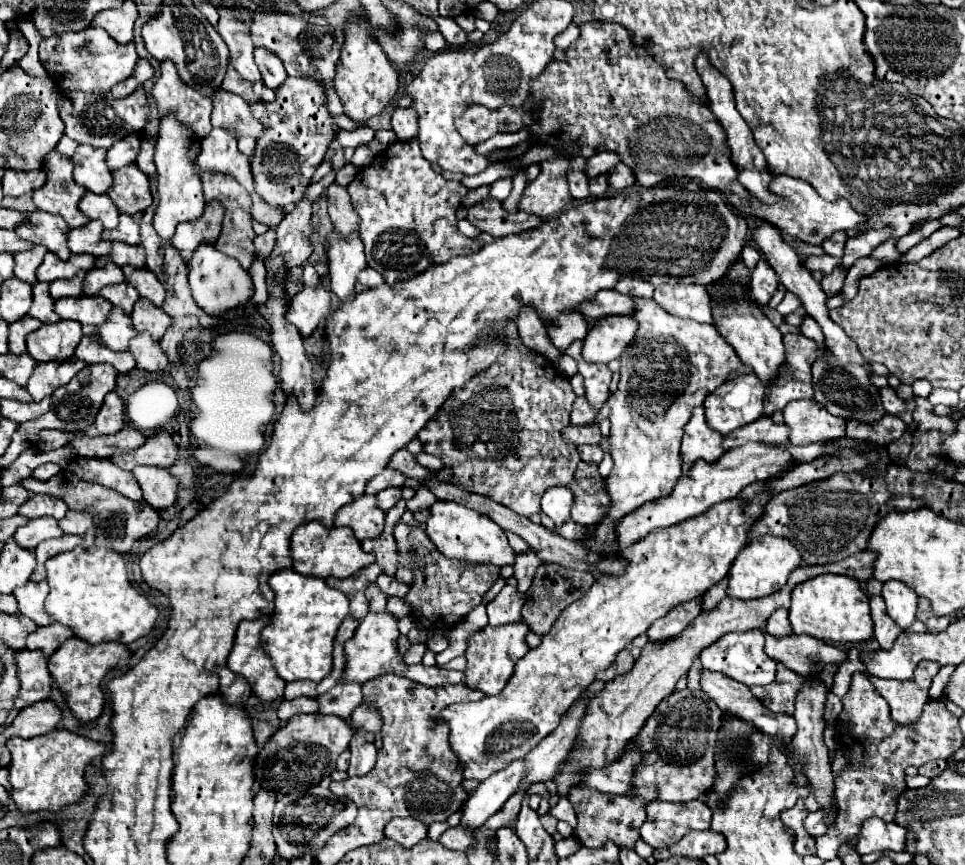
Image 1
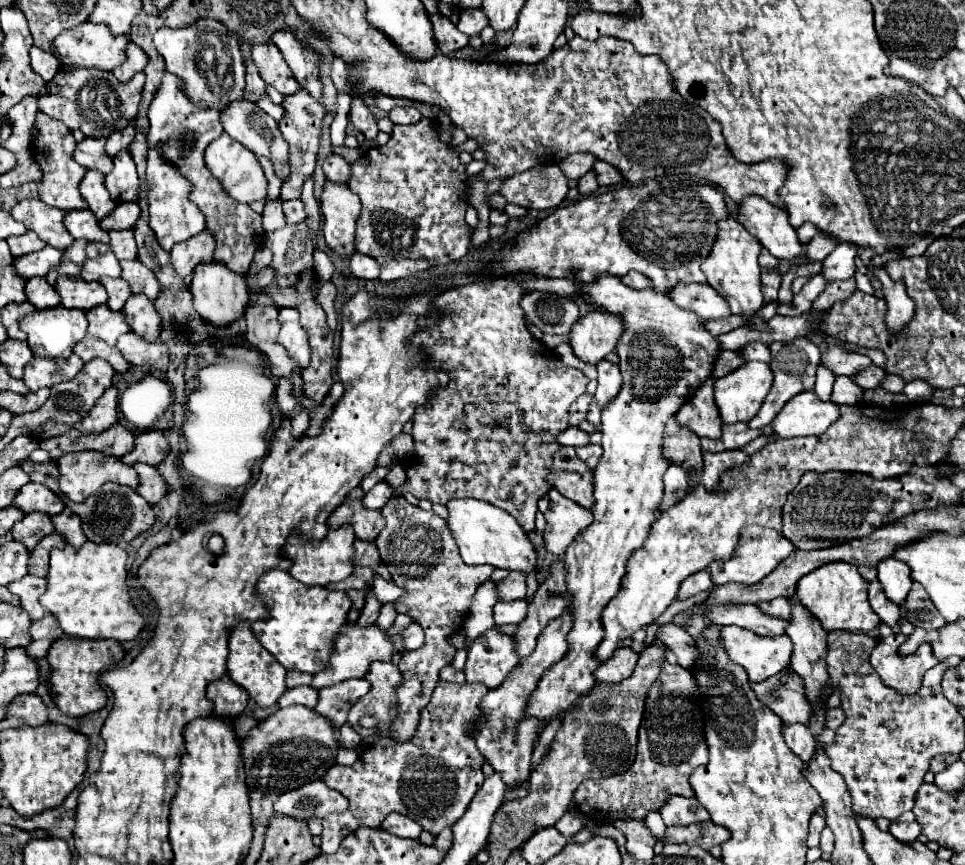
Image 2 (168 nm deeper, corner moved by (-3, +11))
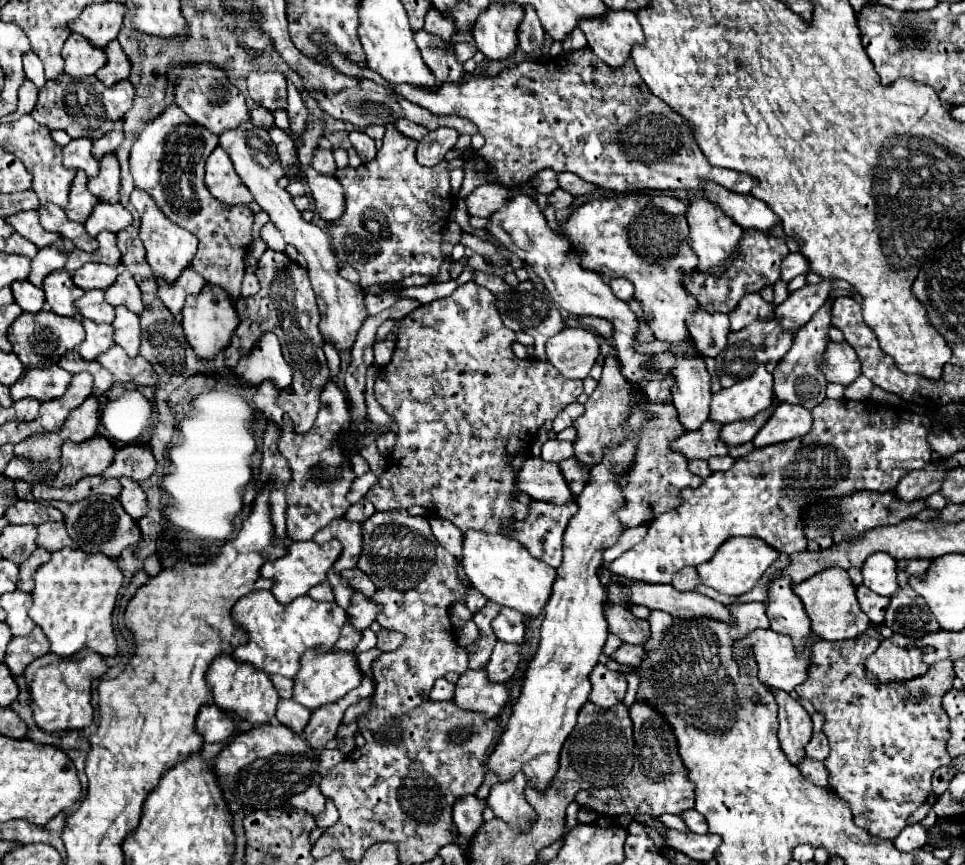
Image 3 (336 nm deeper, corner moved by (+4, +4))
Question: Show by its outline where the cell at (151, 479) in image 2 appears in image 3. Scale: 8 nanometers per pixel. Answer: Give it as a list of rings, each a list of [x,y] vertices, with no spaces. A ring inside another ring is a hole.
[[[122,477],[120,483],[122,483],[122,493],[120,493],[118,499],[120,499],[124,511],[126,511],[132,519],[138,521],[140,517],[144,517],[144,515],[148,513],[146,493],[144,493],[144,489],[142,489],[138,483],[134,483],[132,479]]]

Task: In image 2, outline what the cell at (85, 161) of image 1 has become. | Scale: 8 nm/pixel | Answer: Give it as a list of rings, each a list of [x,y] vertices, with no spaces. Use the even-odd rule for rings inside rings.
[[[83,138],[75,148],[75,160],[103,174],[109,174],[109,168],[113,168],[113,160],[105,152],[105,138]]]

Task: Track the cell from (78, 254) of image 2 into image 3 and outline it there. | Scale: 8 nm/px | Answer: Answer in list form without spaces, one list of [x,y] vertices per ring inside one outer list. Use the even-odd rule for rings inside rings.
[[[62,239],[62,243],[56,243],[38,251],[38,255],[32,259],[32,271],[28,277],[30,283],[34,283],[36,287],[42,287],[42,281],[46,275],[50,275],[50,271],[58,271],[66,267],[70,253],[62,251],[62,247],[70,247],[66,245],[66,239]]]

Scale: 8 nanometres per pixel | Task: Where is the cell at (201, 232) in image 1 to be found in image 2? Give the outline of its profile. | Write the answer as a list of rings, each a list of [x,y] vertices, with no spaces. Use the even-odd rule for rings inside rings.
[[[209,230],[203,232],[201,236],[195,236],[193,240],[175,244],[171,250],[171,264],[175,268],[175,272],[187,280],[195,266],[209,262],[213,256],[213,236],[209,236]]]

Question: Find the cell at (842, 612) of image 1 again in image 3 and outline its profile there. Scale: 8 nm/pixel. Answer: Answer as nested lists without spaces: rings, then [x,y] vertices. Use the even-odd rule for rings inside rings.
[[[840,567],[826,569],[806,581],[802,581],[800,585],[794,585],[792,591],[802,599],[804,607],[806,607],[806,613],[812,621],[812,631],[822,639],[828,639],[828,641],[854,639],[854,637],[866,633],[866,629],[870,627],[870,619],[866,619],[864,611],[858,607],[856,587],[852,585],[848,573],[842,571]]]

